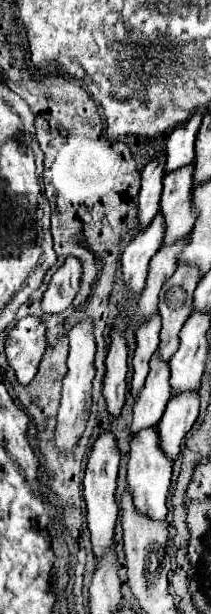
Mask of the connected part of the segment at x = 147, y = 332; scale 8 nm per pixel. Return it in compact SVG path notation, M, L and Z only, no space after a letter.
M158 314L152 316L146 324L142 324L136 332L136 350L134 350L134 358L132 358L134 376L132 376L132 384L130 384L132 396L138 396L138 392L144 386L144 380L148 376L148 362L158 348L158 334L160 334L160 316Z

